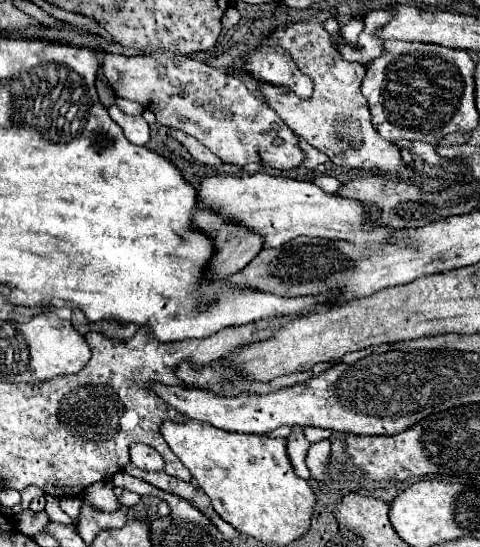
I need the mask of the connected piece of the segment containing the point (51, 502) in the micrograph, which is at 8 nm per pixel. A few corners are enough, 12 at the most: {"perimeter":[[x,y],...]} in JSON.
{"perimeter":[[46,495],[50,521],[74,525],[76,521],[60,509],[56,497]]}

